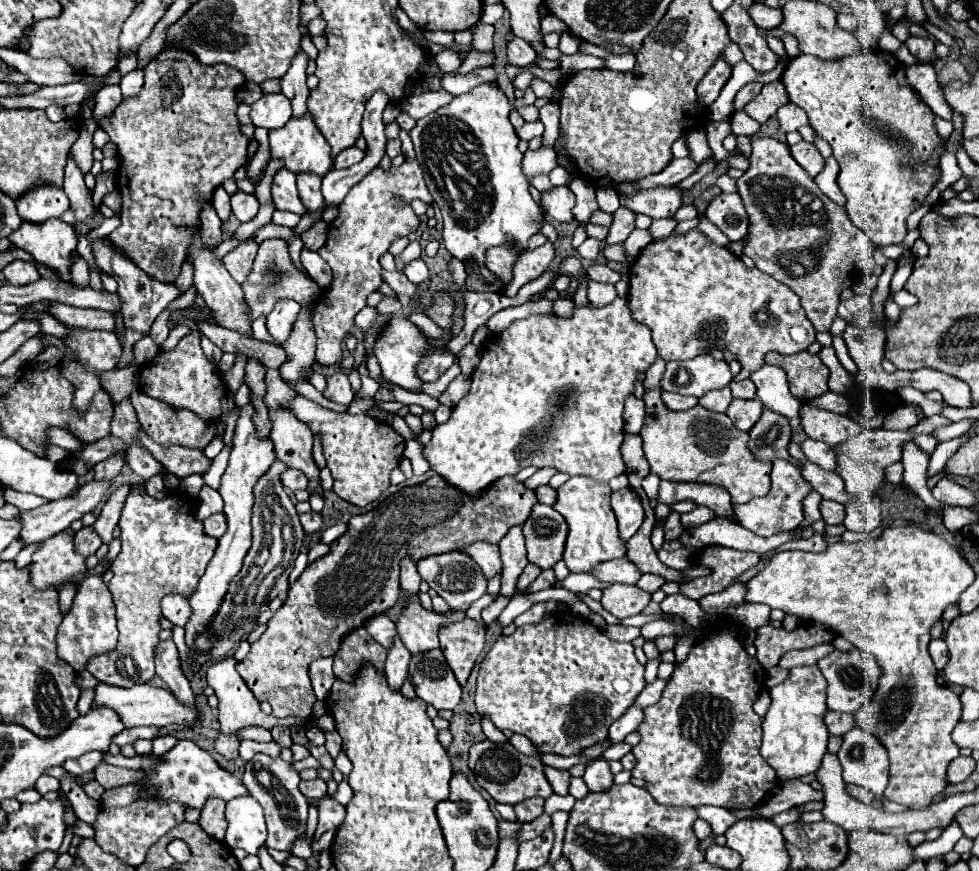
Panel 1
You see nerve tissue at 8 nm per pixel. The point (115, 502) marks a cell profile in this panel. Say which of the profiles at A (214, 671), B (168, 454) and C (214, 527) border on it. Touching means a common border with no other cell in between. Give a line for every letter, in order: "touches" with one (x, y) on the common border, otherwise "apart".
A: apart
B: apart
C: apart

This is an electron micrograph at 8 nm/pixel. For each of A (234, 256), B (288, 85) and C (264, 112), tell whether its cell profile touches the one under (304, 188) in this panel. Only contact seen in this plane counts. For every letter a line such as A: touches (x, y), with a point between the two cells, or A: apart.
A: apart
B: apart
C: apart

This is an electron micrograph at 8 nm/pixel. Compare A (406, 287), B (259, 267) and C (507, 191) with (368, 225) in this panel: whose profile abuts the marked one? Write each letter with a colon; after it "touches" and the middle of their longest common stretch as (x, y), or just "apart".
A: touches (382, 276)
B: touches (317, 299)
C: touches (424, 180)

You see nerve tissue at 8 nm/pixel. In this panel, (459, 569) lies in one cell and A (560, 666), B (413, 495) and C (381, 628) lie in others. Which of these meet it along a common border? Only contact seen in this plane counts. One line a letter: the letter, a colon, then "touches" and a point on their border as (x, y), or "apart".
A: apart
B: touches (439, 553)
C: apart

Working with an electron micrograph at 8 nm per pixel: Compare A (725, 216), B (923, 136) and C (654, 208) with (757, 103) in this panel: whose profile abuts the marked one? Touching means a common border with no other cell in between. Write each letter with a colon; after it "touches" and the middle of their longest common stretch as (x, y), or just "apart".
A: apart
B: touches (785, 90)
C: apart

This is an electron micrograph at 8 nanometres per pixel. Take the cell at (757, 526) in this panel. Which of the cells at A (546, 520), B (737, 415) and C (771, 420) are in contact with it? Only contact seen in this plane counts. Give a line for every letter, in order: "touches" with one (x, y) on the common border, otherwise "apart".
A: apart
B: apart
C: touches (788, 461)

